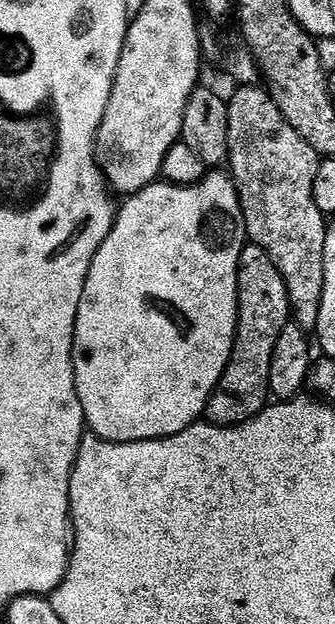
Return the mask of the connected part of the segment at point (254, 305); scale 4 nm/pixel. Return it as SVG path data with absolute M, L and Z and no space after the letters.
M245 247L240 259L238 343L222 390L212 397L210 417L213 425L235 428L250 424L269 407L272 359L276 356L276 348L282 343L282 334L289 331L292 315L292 299L278 266L274 266L266 250Z

